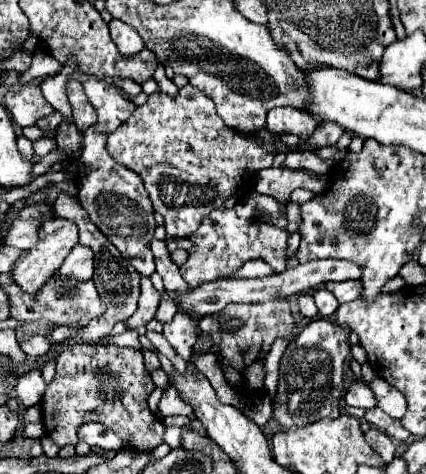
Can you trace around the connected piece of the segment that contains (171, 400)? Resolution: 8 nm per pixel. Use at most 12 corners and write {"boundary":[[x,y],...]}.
{"boundary":[[178,389],[164,391],[158,409],[166,415],[194,415]]}

